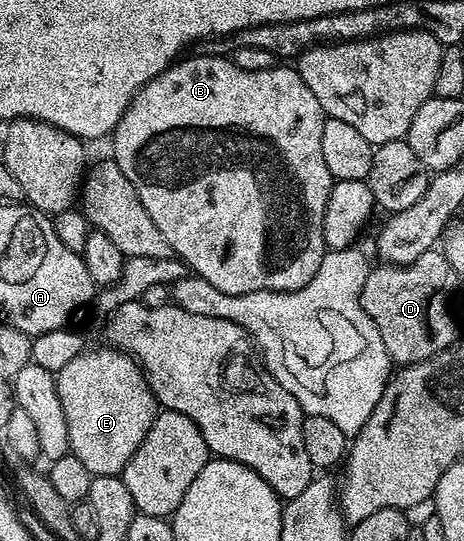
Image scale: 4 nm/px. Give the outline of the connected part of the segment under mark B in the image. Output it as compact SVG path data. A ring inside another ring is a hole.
M186 56L170 65L154 81L147 82L145 88L133 98L129 110L113 128L112 160L116 161L119 171L123 171L127 179L131 179L131 187L139 191L139 203L147 207L147 215L151 215L155 227L159 227L163 239L171 243L174 254L196 276L207 279L207 283L211 283L215 291L227 291L227 295L247 295L251 291L290 293L299 287L307 287L307 283L315 279L315 271L319 271L319 263L327 252L323 239L323 207L327 205L327 195L334 182L331 171L327 171L327 163L323 160L323 123L326 116L319 107L319 99L315 99L311 87L303 83L296 68L274 67L267 71L243 71L243 67L235 67L228 56L200 56Z

